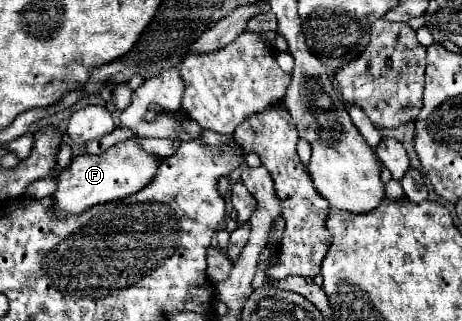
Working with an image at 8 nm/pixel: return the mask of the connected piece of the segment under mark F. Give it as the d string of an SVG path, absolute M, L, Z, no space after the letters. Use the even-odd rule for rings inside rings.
M122 141L104 151L102 155L80 155L72 159L72 165L60 169L56 175L56 191L52 197L50 213L56 219L66 215L80 215L98 203L118 201L134 191L140 191L156 175L158 157L140 149L134 141Z

